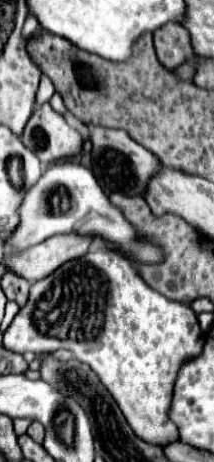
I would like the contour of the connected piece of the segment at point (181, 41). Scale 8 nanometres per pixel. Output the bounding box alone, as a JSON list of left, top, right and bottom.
[154,24,194,70]

